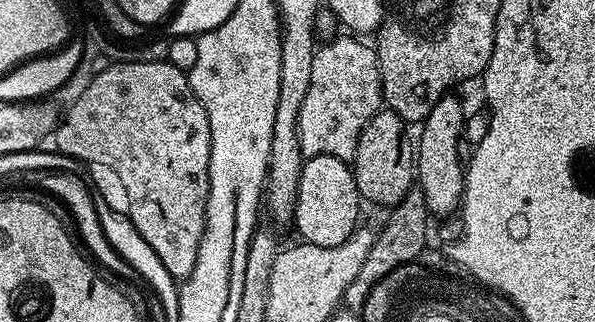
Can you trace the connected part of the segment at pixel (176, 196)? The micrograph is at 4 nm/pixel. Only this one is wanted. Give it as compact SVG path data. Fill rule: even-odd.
M115 61L104 71L99 71L87 83L87 88L75 99L75 104L67 111L67 116L58 120L53 132L54 150L60 155L67 155L77 160L89 174L99 177L95 181L94 190L100 195L106 196L115 203L121 203L121 210L128 215L141 237L149 241L153 253L157 253L165 269L169 271L176 281L182 281L193 273L193 265L197 261L197 249L203 236L203 230L207 224L207 194L209 193L209 149L211 148L211 134L209 133L209 117L205 113L205 105L197 101L197 97L191 88L188 72L177 69L168 62L141 63Z

